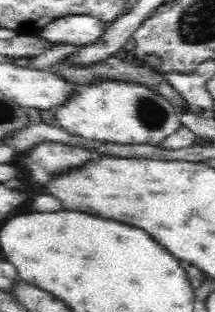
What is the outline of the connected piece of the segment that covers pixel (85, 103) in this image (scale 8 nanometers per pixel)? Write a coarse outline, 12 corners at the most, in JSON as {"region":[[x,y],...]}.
{"region":[[111,79],[52,112],[72,135],[159,146],[180,109],[143,82]]}

